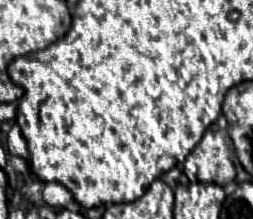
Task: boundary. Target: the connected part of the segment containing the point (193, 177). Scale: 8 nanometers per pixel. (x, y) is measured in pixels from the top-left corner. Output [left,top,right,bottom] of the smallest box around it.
[183,124,236,186]

